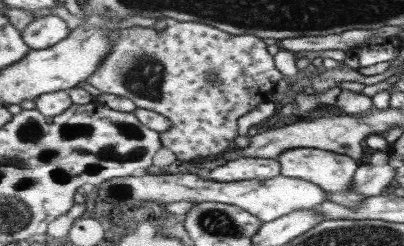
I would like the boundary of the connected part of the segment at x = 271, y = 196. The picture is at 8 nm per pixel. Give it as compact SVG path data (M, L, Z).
M192 173L147 174L141 176L106 179L96 187L94 195L102 201L126 201L130 207L144 201L161 201L164 204L174 201L200 203L214 201L237 205L248 213L256 214L263 222L302 208L312 208L326 200L326 193L318 185L298 178L278 175L267 180L210 181Z

